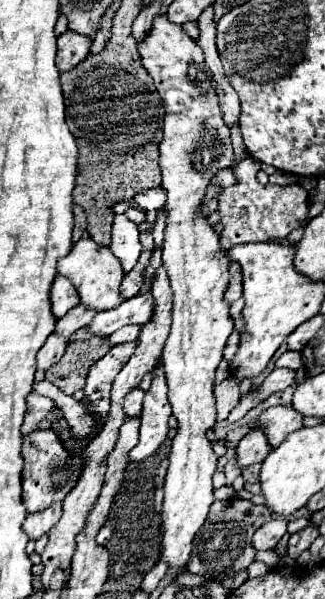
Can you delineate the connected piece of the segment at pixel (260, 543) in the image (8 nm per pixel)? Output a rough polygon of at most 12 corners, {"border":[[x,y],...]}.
{"border":[[271,519],[255,531],[253,549],[273,549],[287,531],[285,519]]}

